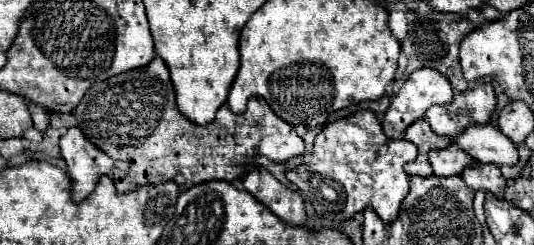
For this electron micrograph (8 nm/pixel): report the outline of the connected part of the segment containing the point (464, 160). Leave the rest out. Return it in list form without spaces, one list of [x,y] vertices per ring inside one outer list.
[[[450,144],[448,148],[442,148],[442,150],[432,150],[428,158],[430,158],[430,164],[432,164],[436,176],[462,174],[464,168],[478,164],[474,158],[470,158],[466,152],[462,152],[456,144]]]

